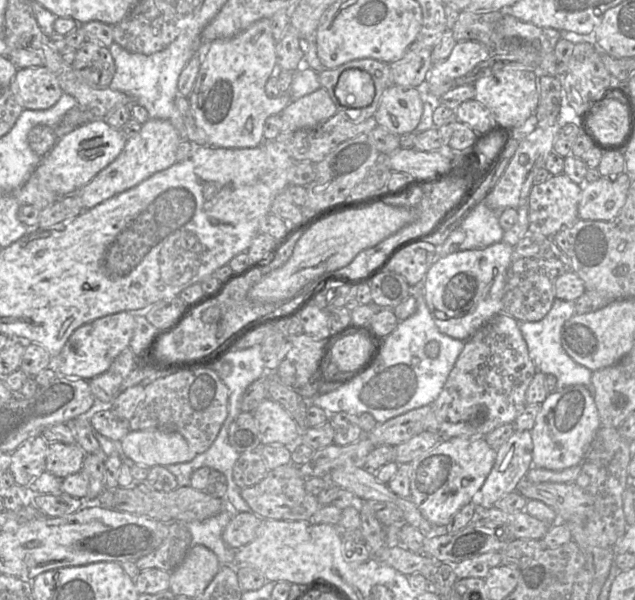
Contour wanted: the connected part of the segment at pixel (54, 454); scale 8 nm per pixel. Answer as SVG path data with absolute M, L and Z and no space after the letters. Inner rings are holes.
M48 443L46 454L46 471L64 479L81 471L86 453L76 443Z

